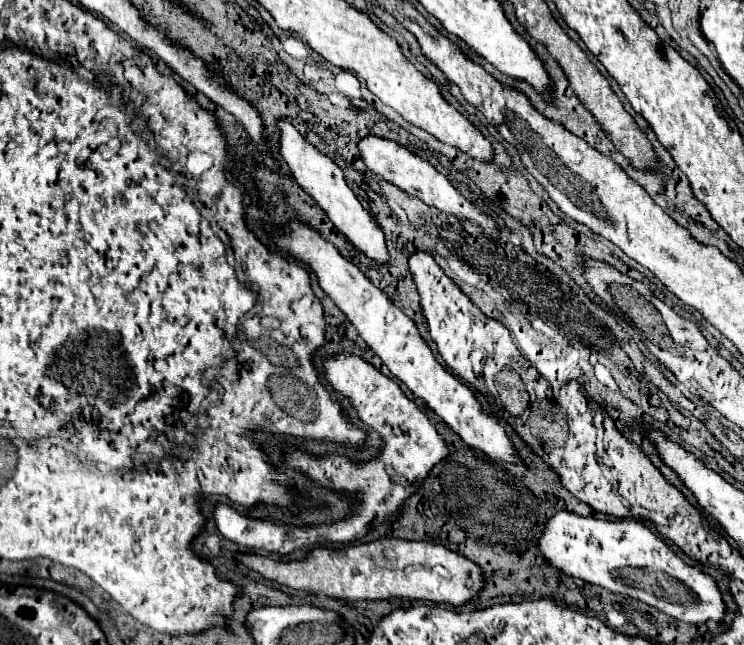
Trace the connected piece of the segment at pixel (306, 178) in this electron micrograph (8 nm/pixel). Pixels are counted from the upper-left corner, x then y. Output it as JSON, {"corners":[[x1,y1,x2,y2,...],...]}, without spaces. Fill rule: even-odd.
{"corners":[[279,122,279,130,281,130,281,156,289,164,289,168,293,172,295,180,299,182,299,186,317,200,317,204,325,210,329,220,337,226,337,230,341,234,347,236,347,240,357,250,361,250,367,258,371,258,373,262,377,262,381,266,389,264,389,250,387,250,387,244,385,244,383,228,369,214,369,210,365,210,361,206,361,202,357,200,353,190,347,186,347,182,343,178,343,170,331,158,323,156,315,146,307,144,303,140,303,136,293,128,293,124]]}

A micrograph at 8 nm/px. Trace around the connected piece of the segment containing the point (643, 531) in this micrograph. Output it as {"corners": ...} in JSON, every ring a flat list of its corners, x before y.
{"corners":[[557,512,545,526,543,536,539,540,539,550,547,558,547,562,553,568,559,568,563,574,583,578,585,582,599,584,611,592,637,598,641,602,647,602,649,606,665,612,667,616,673,616,687,624,705,624,705,622,717,622,721,624,727,612,727,606,723,602,721,590,713,576,703,572,699,566,691,566,683,562,665,540,657,538,645,524,637,520,605,520,605,518,593,518,593,516,577,516,573,512]]}

